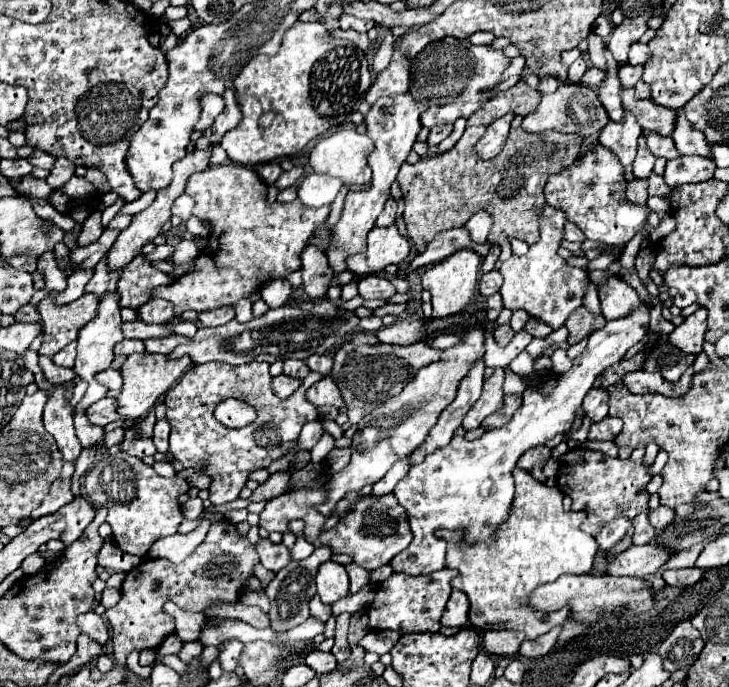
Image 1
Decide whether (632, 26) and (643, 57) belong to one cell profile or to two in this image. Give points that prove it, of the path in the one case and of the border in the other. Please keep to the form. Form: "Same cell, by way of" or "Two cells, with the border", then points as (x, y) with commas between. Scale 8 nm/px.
Two cells, with the border (628, 64), (628, 54), (630, 48), (633, 46), (633, 43), (639, 42)

